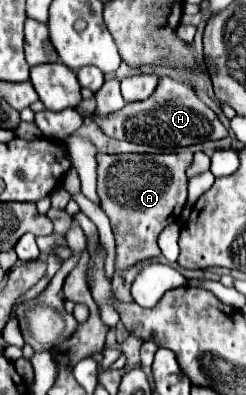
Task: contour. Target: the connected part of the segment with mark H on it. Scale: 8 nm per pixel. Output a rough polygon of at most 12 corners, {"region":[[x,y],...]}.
{"region":[[163,77],[155,93],[107,117],[113,139],[159,149],[229,135],[195,91]]}

